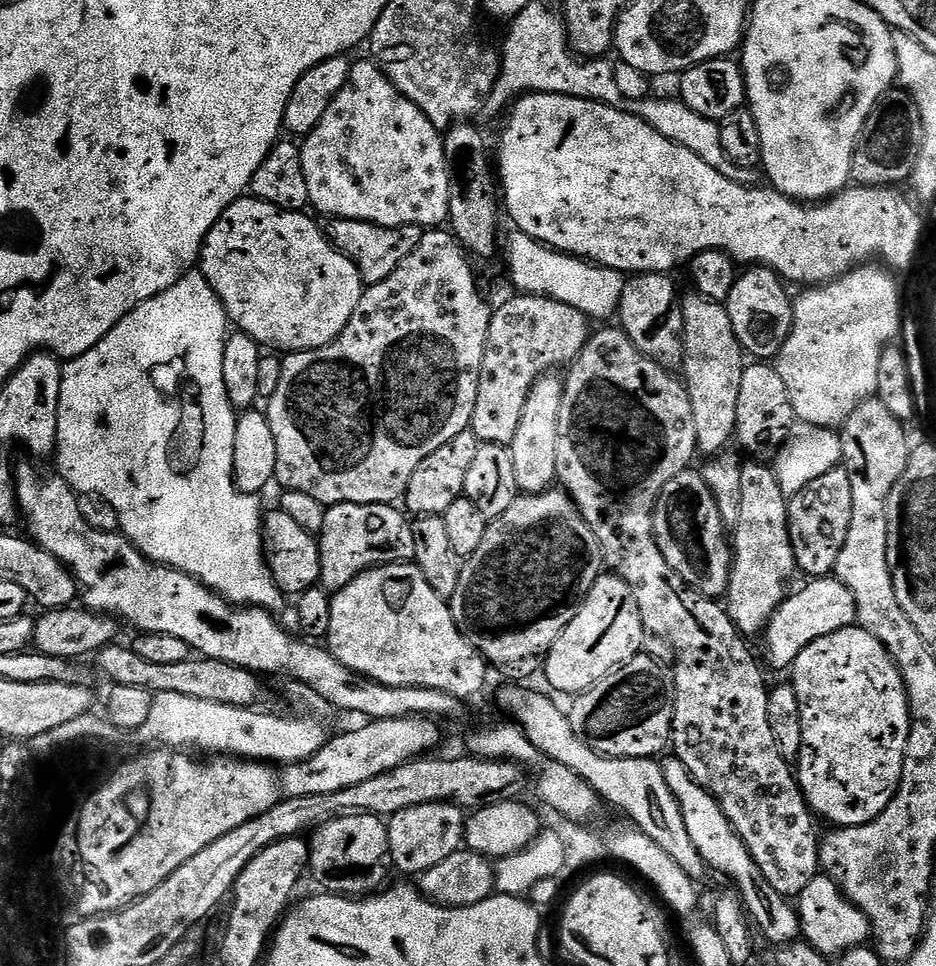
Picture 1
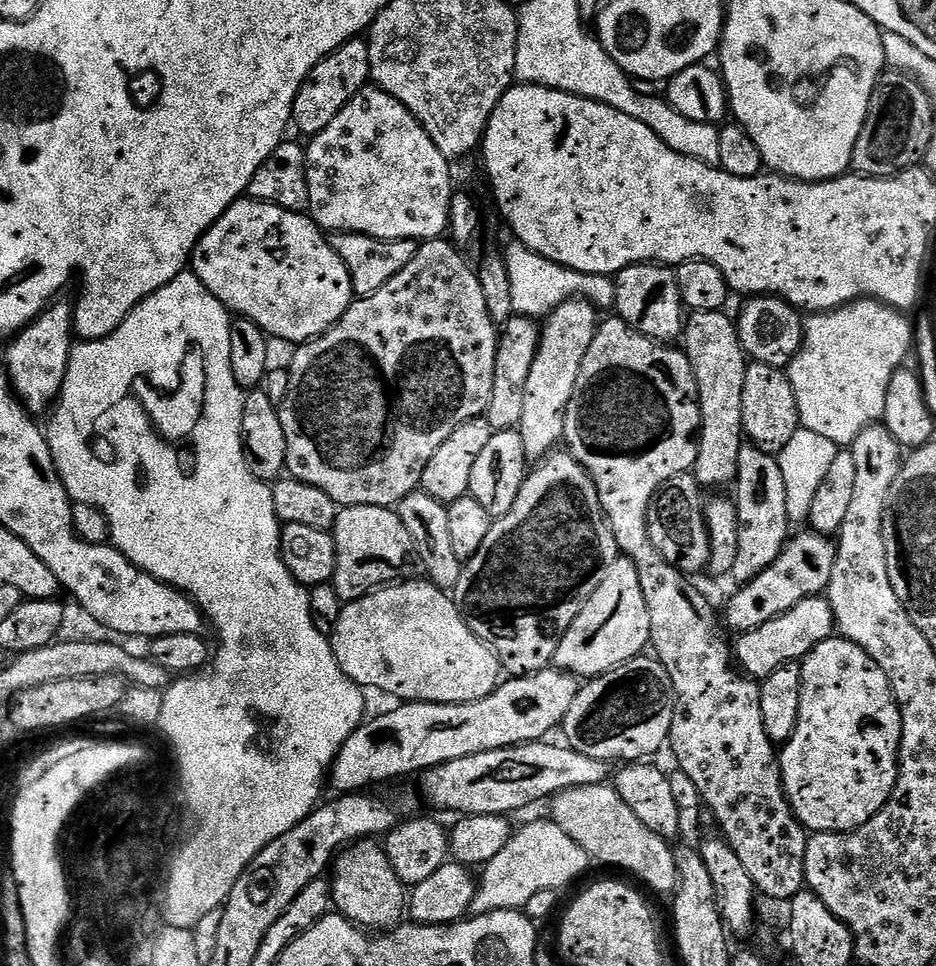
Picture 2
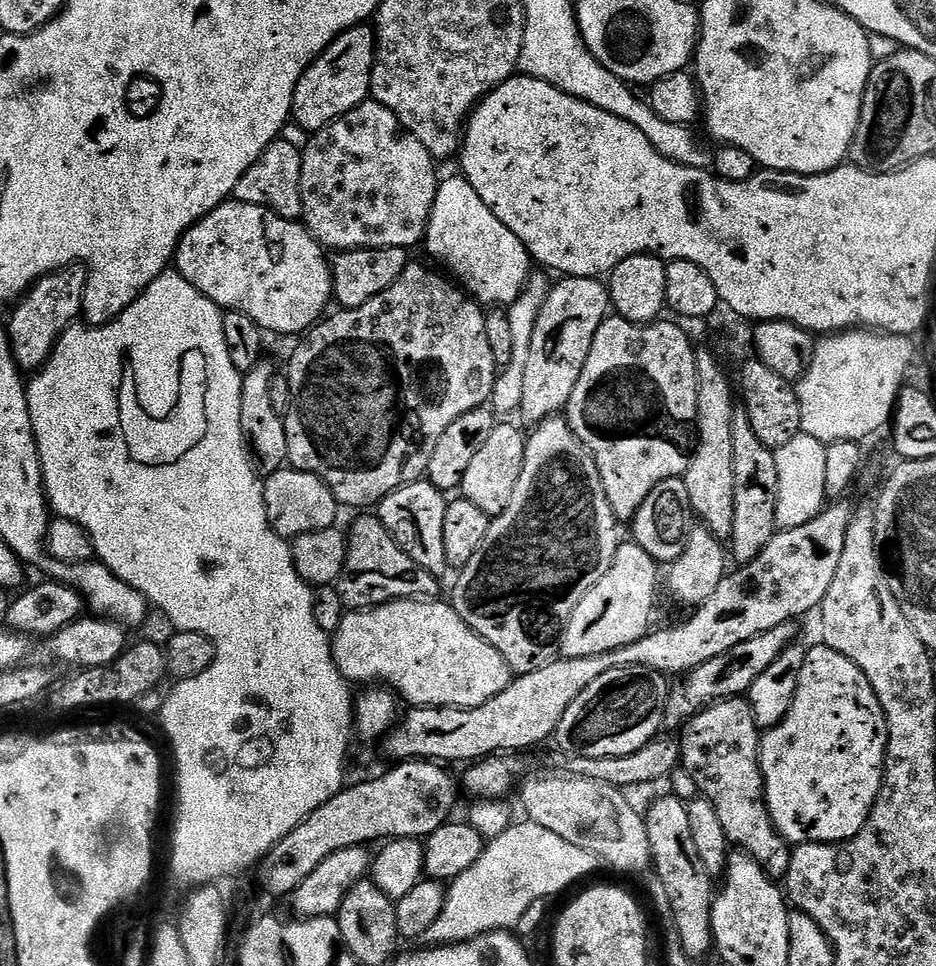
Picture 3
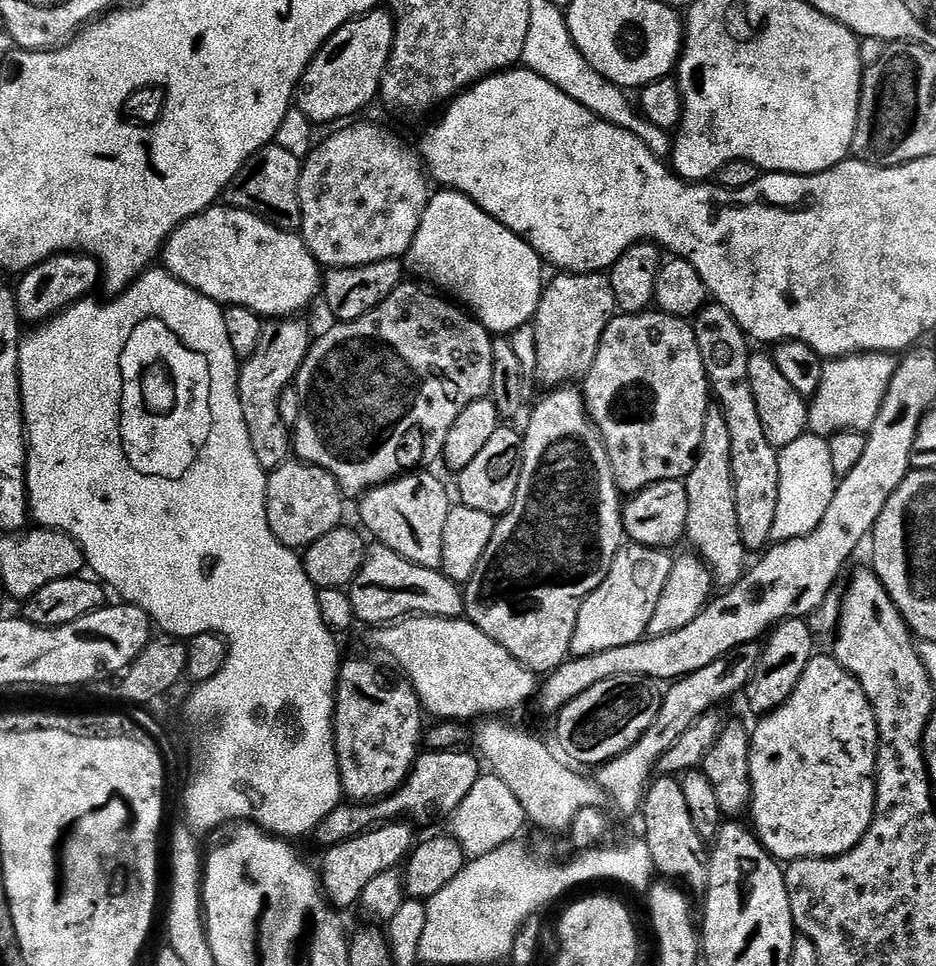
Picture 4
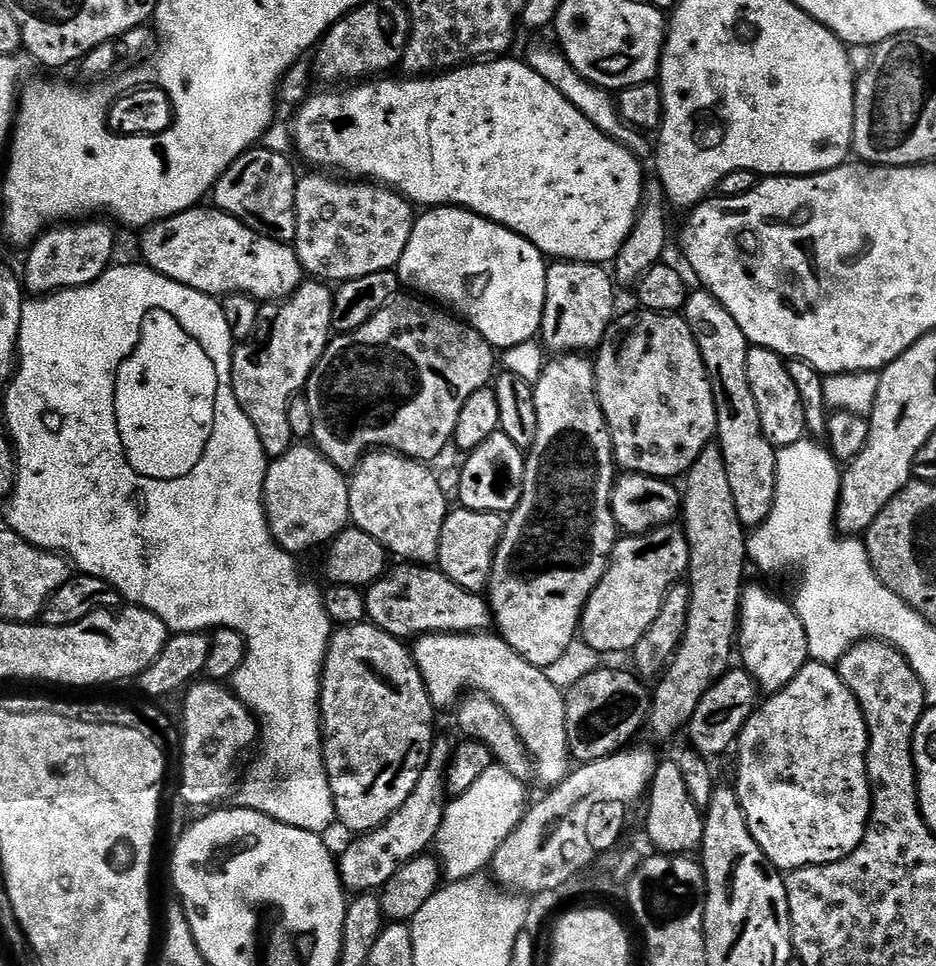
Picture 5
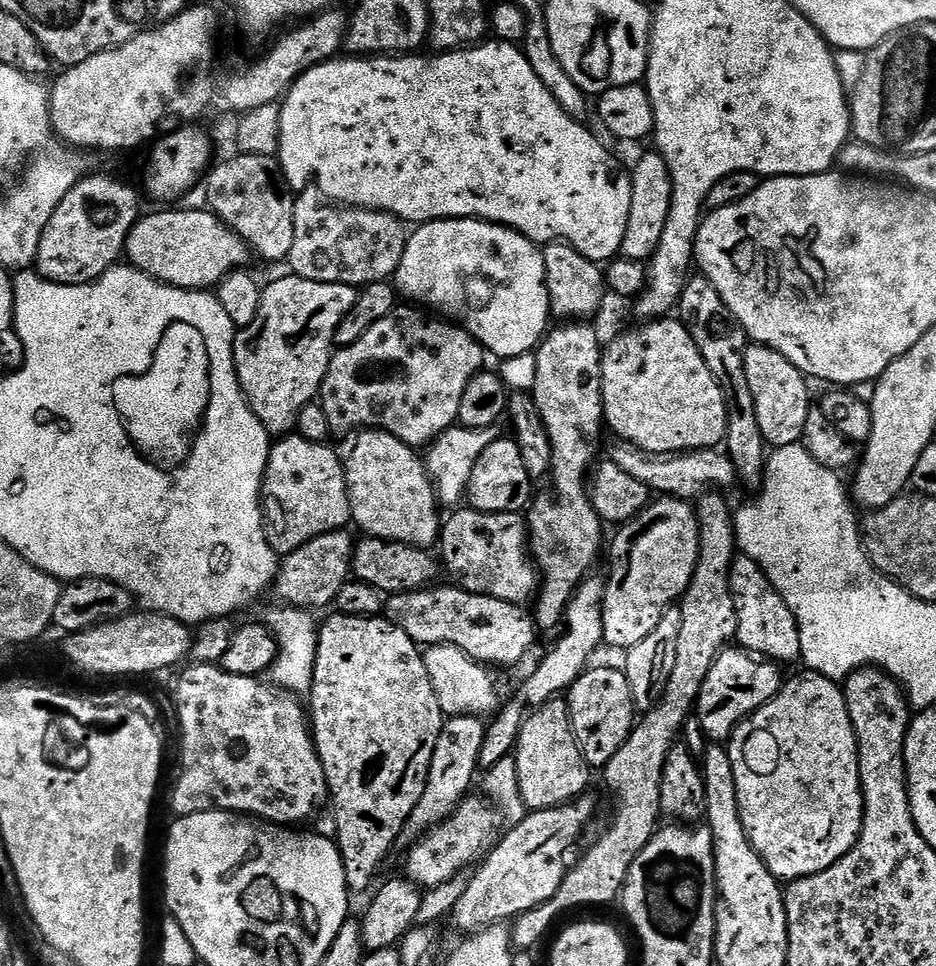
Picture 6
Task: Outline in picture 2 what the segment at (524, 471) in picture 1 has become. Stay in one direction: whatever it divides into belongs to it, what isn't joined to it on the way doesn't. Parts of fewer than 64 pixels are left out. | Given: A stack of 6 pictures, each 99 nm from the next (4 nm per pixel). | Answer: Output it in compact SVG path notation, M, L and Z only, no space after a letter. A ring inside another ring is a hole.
M577 298L562 302L562 306L555 308L543 321L540 345L530 374L526 374L518 425L529 461L543 461L563 441L566 410L574 394L574 382L578 382L578 370L582 370L582 358L586 358L586 350L590 350L590 342L594 342L598 327L596 316L598 309L589 300Z

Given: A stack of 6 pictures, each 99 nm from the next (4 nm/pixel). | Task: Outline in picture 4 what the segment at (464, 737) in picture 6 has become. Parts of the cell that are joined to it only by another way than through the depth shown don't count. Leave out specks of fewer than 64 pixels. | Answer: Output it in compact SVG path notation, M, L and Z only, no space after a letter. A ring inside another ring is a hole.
M385 822L371 830L358 834L341 844L333 844L324 856L324 869L318 875L327 899L333 908L356 908L362 898L362 890L378 874L386 874L391 868L399 869L407 861L418 836L412 833L413 825L408 822Z

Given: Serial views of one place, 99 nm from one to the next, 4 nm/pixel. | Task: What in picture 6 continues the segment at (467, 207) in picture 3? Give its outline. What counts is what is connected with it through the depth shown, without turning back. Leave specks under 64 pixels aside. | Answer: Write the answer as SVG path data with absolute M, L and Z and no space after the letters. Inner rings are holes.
M469 218L419 225L406 242L394 287L405 301L462 322L496 358L533 351L550 328L543 251L503 224Z

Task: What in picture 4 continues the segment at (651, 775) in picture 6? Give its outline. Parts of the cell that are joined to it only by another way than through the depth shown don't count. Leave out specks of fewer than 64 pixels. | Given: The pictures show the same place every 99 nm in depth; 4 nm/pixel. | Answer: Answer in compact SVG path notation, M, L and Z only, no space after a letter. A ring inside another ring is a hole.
M709 407L694 470L690 470L684 485L690 502L690 514L686 514L687 543L696 547L693 548L695 555L711 570L713 581L721 589L730 588L744 577L746 549L738 530L736 479L732 477L730 462L730 429L726 427L726 418L719 407Z

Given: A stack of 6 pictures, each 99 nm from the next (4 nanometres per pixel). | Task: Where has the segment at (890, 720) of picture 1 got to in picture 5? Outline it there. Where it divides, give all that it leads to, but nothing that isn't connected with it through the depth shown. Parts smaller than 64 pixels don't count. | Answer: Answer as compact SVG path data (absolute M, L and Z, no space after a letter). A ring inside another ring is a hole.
M810 662L802 666L798 678L790 682L781 692L771 693L768 700L759 705L752 717L744 724L740 731L738 749L740 753L736 756L736 780L734 787L742 810L746 814L746 826L750 826L750 834L754 842L766 854L766 858L777 870L787 874L795 868L806 866L818 866L819 864L833 864L839 860L845 860L854 849L862 842L862 838L868 829L868 819L872 813L872 787L868 781L868 727L864 711L860 709L860 703L854 698L854 694L842 682L839 671L831 664L818 664Z

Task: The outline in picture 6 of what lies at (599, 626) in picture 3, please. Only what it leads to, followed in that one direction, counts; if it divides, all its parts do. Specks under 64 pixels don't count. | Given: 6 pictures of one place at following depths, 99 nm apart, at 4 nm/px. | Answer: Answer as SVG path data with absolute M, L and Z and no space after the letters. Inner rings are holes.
M656 498L649 503L632 520L619 529L616 537L611 537L612 556L616 561L612 564L612 573L607 573L604 586L604 604L602 605L602 630L604 644L607 647L627 650L638 646L658 622L662 622L662 614L673 607L683 597L696 573L696 563L700 557L700 527L696 517L696 509L687 500L675 498Z

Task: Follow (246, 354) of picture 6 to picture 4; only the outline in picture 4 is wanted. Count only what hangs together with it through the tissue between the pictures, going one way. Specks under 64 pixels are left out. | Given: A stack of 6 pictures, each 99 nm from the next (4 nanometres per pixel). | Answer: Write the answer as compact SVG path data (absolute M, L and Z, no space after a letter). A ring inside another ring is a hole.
M276 318L265 323L264 333L258 342L258 350L254 350L254 354L250 354L239 365L238 398L242 402L242 418L246 418L246 430L250 430L250 446L254 446L254 454L258 454L258 462L266 470L276 468L289 459L290 449L294 444L290 429L282 422L282 414L278 414L278 398L282 390L289 388L295 381L310 347L308 328L304 324L299 324L298 321L299 319L296 318Z

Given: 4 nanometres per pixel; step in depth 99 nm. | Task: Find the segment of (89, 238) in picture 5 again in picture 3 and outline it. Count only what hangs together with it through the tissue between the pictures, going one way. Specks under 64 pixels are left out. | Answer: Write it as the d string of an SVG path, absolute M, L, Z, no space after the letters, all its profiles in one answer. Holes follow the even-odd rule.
M67 264L64 268L46 274L33 284L11 309L12 321L6 324L8 341L16 367L24 374L35 374L52 356L54 346L69 326L81 319L84 310L84 295L88 285L88 270L83 264Z

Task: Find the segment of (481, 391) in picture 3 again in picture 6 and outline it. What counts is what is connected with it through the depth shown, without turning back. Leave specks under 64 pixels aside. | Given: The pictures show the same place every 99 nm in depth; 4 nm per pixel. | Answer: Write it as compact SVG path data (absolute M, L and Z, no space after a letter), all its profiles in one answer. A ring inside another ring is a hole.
M398 306L386 318L382 318L382 322L374 322L374 326L370 326L370 330L366 330L366 334L362 334L362 338L358 338L358 342L345 344L333 351L332 361L326 370L326 378L320 383L318 402L322 406L322 410L326 410L326 418L330 422L333 433L379 430L394 434L394 438L406 442L411 448L424 450L433 440L438 439L447 428L453 427L459 421L458 406L462 406L462 394L466 391L466 386L472 381L472 378L485 367L484 356L486 357L486 349L459 323L449 322L439 315L429 314L416 306Z

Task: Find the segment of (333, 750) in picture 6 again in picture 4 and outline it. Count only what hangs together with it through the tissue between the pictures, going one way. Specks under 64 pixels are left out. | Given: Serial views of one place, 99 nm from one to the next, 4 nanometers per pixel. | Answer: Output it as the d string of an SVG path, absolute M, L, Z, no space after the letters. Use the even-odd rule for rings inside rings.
M345 659L340 665L340 681L336 683L336 753L340 759L340 786L343 795L352 802L375 802L384 799L391 792L397 790L404 785L404 779L412 773L412 767L416 764L416 758L422 751L422 737L426 732L426 713L420 707L420 699L412 686L411 680L403 675L387 676L382 669L376 664L371 664L368 660L348 660Z

